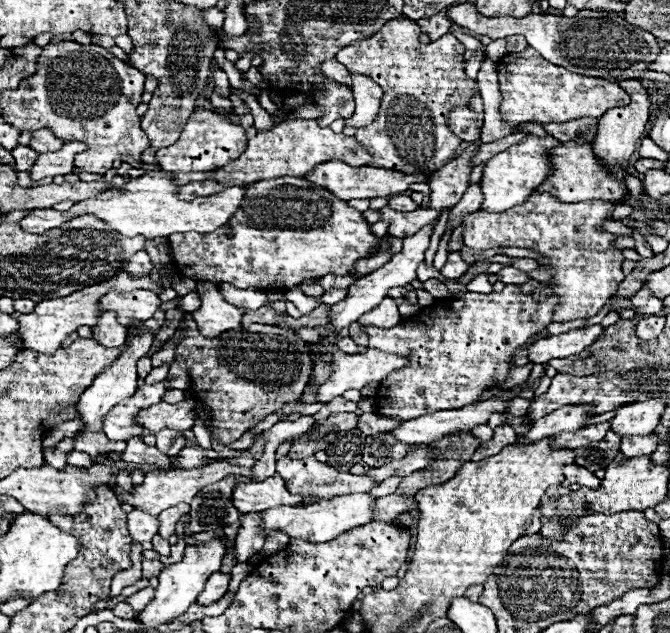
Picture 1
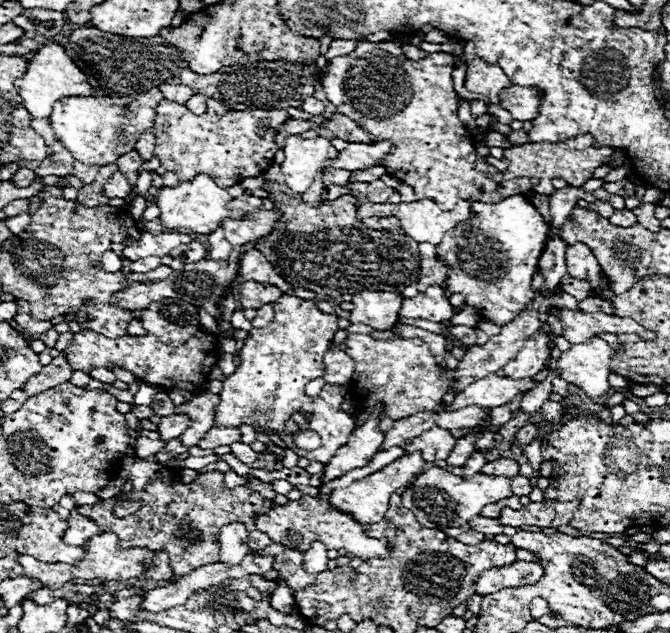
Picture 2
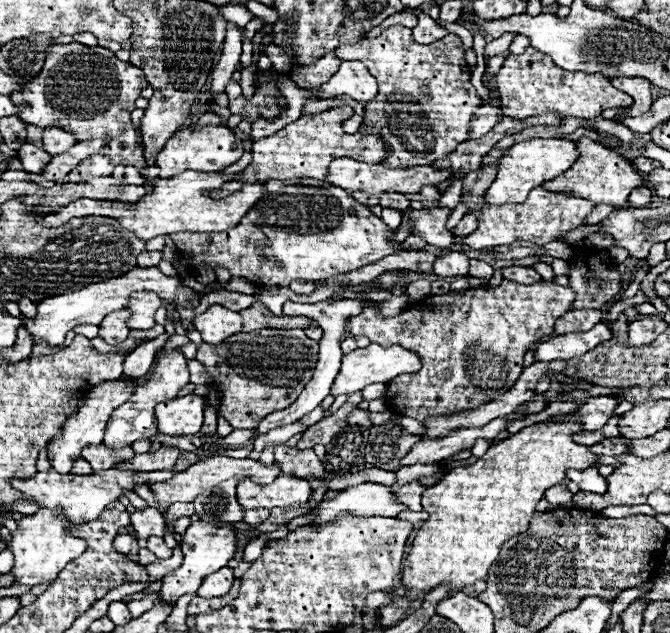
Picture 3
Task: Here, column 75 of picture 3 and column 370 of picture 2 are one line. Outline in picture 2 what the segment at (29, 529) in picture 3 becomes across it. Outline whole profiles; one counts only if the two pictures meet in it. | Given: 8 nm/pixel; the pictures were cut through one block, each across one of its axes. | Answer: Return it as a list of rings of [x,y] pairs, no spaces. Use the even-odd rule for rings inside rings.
[[[304,494],[300,500],[296,502],[288,502],[286,506],[278,506],[274,510],[270,510],[270,514],[258,516],[256,526],[266,532],[274,542],[280,542],[284,546],[288,546],[290,550],[300,550],[306,552],[312,542],[322,542],[328,550],[346,550],[362,560],[370,560],[370,558],[386,558],[390,556],[390,548],[392,544],[382,538],[370,538],[364,532],[364,526],[360,522],[354,520],[354,516],[336,510],[326,498],[312,498],[308,494]]]

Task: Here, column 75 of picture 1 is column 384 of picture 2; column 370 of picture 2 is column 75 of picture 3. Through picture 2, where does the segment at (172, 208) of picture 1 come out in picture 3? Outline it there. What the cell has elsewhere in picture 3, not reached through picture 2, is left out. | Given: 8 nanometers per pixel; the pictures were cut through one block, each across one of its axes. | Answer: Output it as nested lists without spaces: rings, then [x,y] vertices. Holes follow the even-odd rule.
[[[182,172],[174,178],[162,180],[158,178],[156,182],[150,182],[148,186],[152,188],[150,194],[142,196],[138,202],[116,202],[116,200],[92,200],[92,198],[80,198],[78,202],[72,202],[64,206],[58,214],[46,214],[40,224],[46,228],[52,226],[62,226],[72,218],[82,218],[82,216],[108,216],[116,218],[128,232],[134,232],[142,240],[150,240],[154,236],[166,236],[174,232],[224,232],[228,228],[234,228],[248,208],[262,196],[262,186],[260,184],[248,184],[244,186],[238,194],[230,194],[222,200],[212,200],[206,196],[206,190],[210,188],[220,188],[224,182],[232,180],[234,174],[202,174],[202,172]]]

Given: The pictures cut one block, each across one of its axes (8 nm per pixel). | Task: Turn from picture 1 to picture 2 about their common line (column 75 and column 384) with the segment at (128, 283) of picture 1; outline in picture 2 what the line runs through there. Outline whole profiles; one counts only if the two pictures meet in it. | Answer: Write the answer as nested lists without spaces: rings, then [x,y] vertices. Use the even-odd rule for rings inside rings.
[[[362,290],[352,296],[354,310],[350,312],[352,324],[366,324],[378,332],[390,330],[398,322],[398,310],[404,296],[398,292],[370,292]]]

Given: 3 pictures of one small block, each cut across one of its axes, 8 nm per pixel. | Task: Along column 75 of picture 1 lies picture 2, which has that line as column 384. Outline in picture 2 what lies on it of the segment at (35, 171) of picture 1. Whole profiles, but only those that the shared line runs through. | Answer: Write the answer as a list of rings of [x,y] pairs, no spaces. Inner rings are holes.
[[[350,142],[348,148],[342,150],[336,160],[330,162],[330,166],[332,168],[344,168],[344,170],[374,168],[390,152],[392,152],[390,142],[376,142],[376,144],[354,144],[354,142]]]

